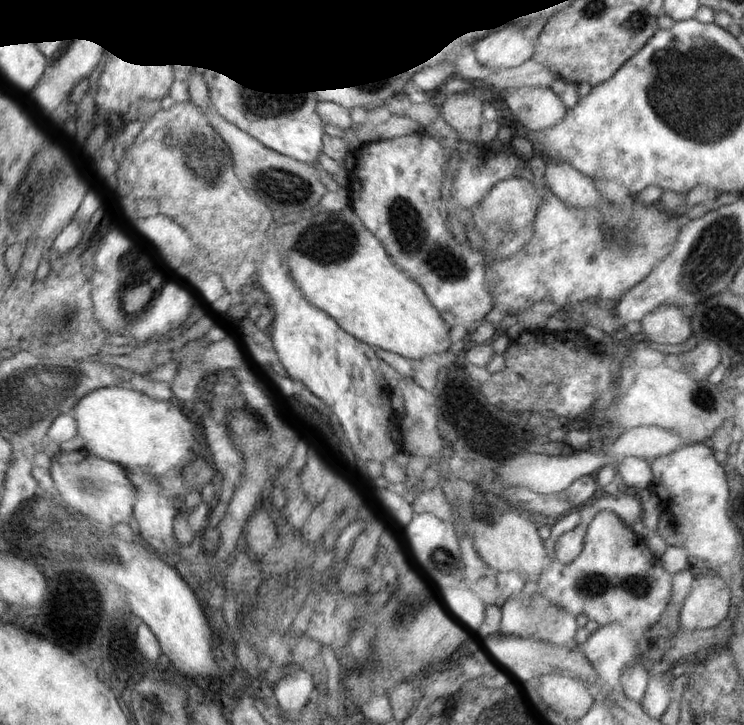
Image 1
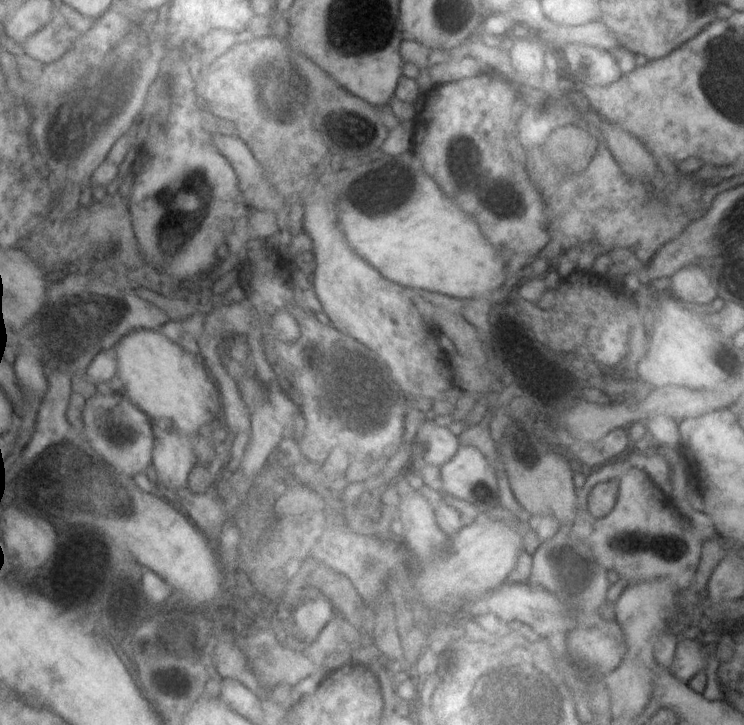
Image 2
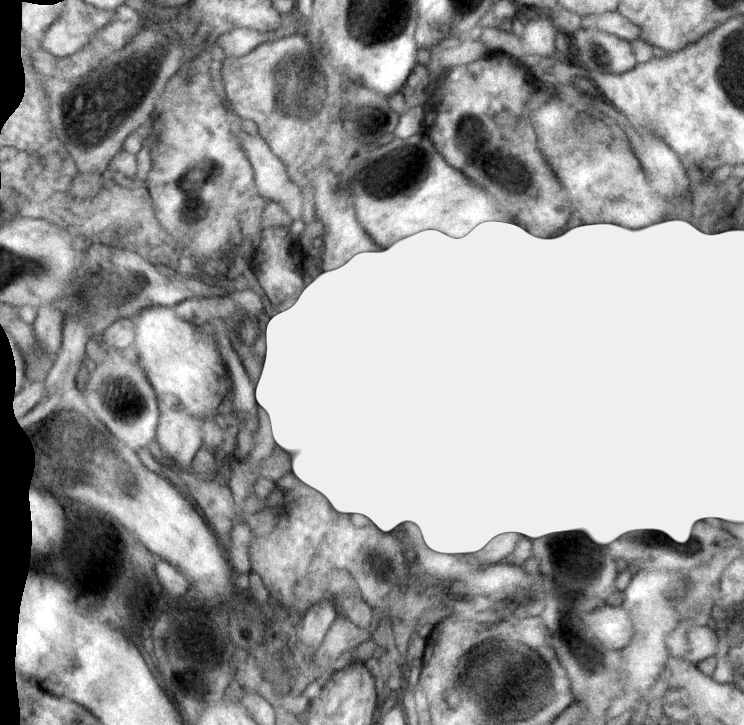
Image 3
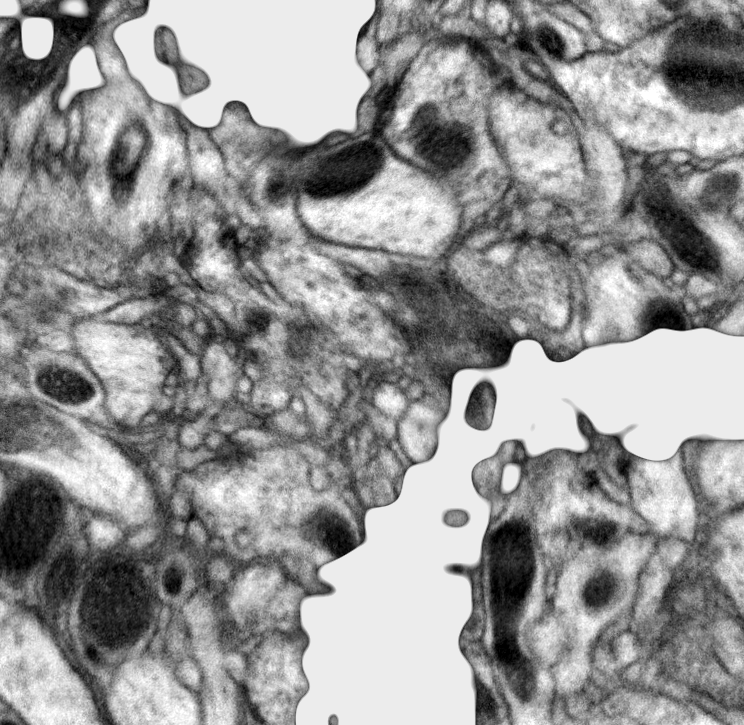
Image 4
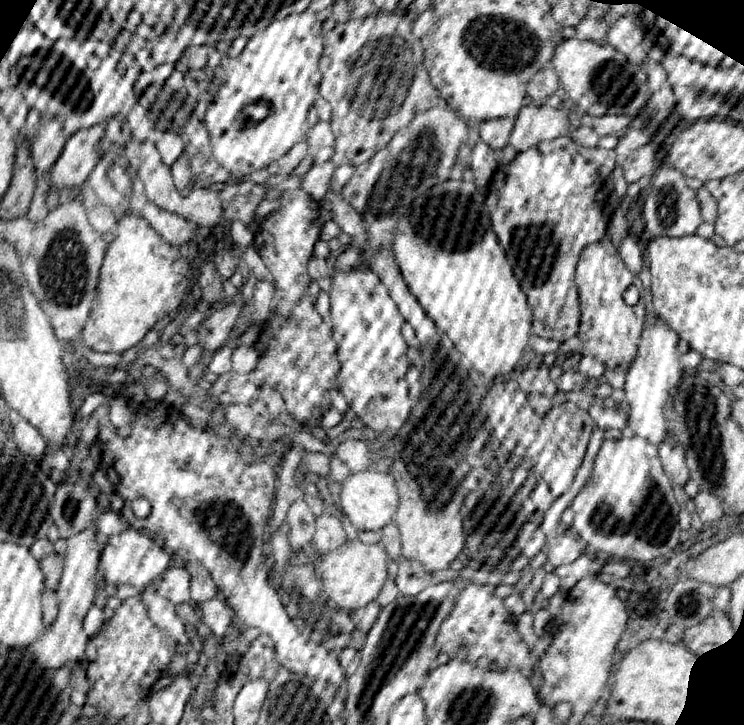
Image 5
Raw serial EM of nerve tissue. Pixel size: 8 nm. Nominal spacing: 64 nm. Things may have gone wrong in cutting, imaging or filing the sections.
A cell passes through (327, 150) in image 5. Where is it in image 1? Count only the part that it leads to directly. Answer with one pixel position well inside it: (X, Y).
(155, 227)

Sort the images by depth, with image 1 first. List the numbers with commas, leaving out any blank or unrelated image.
1, 2, 3, 4, 5

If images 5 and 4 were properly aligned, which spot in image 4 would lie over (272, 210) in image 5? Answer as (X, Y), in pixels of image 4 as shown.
(189, 243)

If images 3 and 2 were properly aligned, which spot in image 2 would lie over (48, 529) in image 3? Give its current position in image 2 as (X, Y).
(41, 554)

